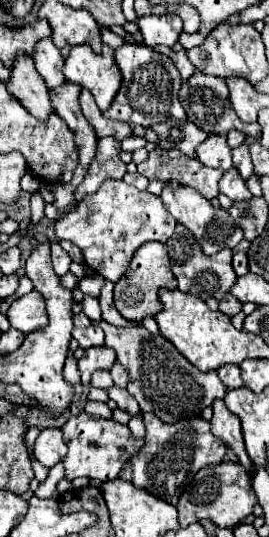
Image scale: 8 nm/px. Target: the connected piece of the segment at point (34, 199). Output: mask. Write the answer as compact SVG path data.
M39 190L32 193L30 207L32 214L31 222L26 229L18 231L22 238L24 238L27 235L27 233L33 228L33 226L38 224L42 217L45 215L45 201L41 197Z

